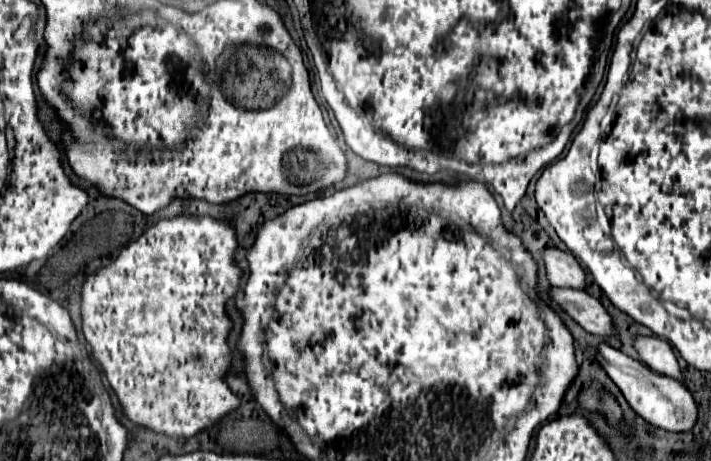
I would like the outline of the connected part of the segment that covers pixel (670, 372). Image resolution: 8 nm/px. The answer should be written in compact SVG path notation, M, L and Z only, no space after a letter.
M633 335L633 347L637 349L641 361L649 369L673 379L681 379L681 371L679 371L673 347L665 339Z

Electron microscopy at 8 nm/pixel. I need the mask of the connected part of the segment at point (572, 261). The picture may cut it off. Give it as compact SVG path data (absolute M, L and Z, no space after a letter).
M555 247L543 249L543 263L547 269L547 279L555 287L585 287L585 273L571 253L561 253Z

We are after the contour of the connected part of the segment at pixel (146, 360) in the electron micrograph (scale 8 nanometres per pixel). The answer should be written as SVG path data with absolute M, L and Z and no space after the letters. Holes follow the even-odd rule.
M179 215L179 217L163 219L163 221L155 223L155 225L151 225L151 231L145 231L135 241L131 241L131 245L127 245L119 253L119 257L115 261L111 261L105 267L101 267L95 273L85 277L85 283L81 287L81 327L83 327L83 337L91 347L91 355L101 364L111 388L117 395L119 403L121 403L121 409L123 409L125 417L131 423L135 423L139 427L145 427L145 429L151 429L153 433L167 435L171 439L191 439L191 437L197 437L199 433L207 431L207 429L217 427L217 423L227 413L239 409L239 397L227 385L227 373L229 373L232 360L232 349L228 344L228 339L233 329L233 323L225 311L227 301L235 297L239 289L239 283L241 283L241 277L243 277L243 269L235 261L237 247L239 247L237 245L237 231L235 231L235 223L231 219L215 219L211 215ZM143 271L197 271L199 275L207 275L207 271L209 271L209 287L213 287L213 289L209 289L209 293L195 293L195 291L201 291L201 289L193 289L195 287L195 277L193 279L163 277L161 281L169 283L169 287L143 287L143 285L129 287L129 277L143 277ZM175 281L193 281L193 285L191 287L183 287L183 285L173 287Z

